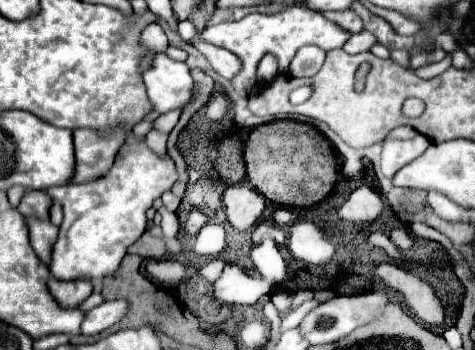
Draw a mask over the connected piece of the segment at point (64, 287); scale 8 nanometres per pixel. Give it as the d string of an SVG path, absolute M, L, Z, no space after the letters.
M56 278L48 280L48 288L54 298L62 306L80 306L90 294L92 294L92 282L90 280L74 280L74 282L58 282Z

